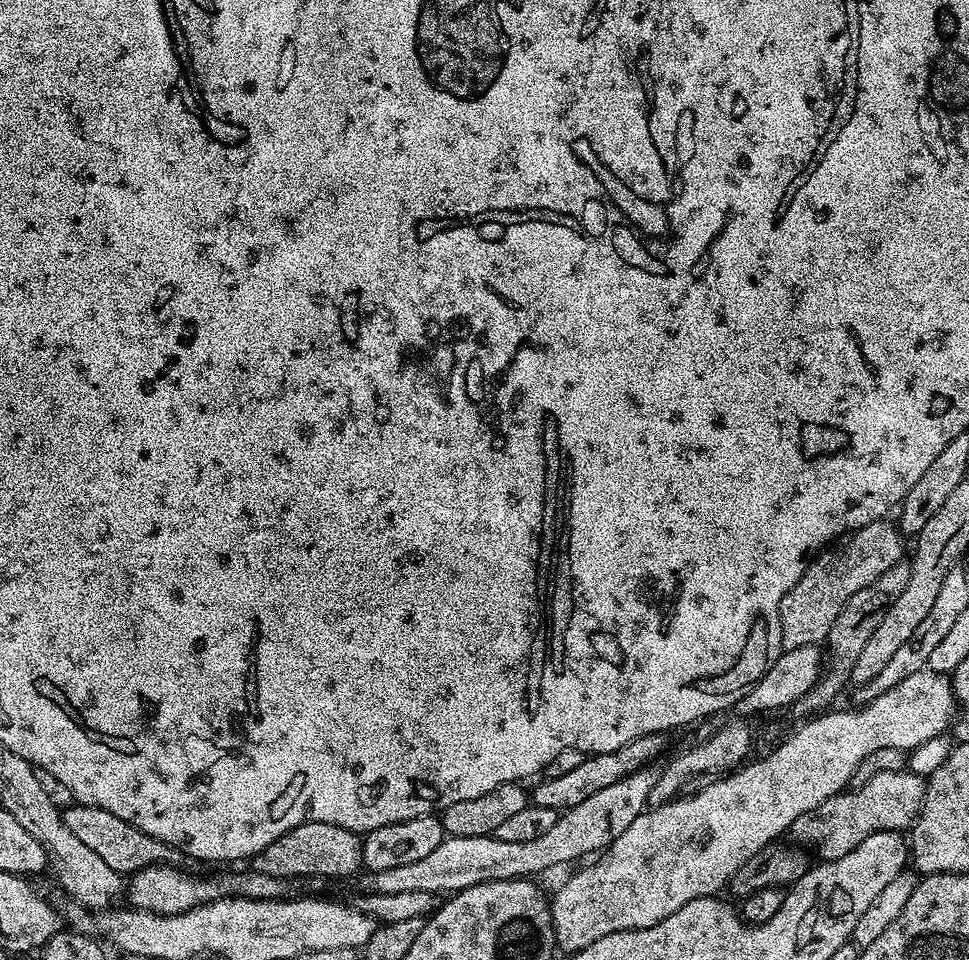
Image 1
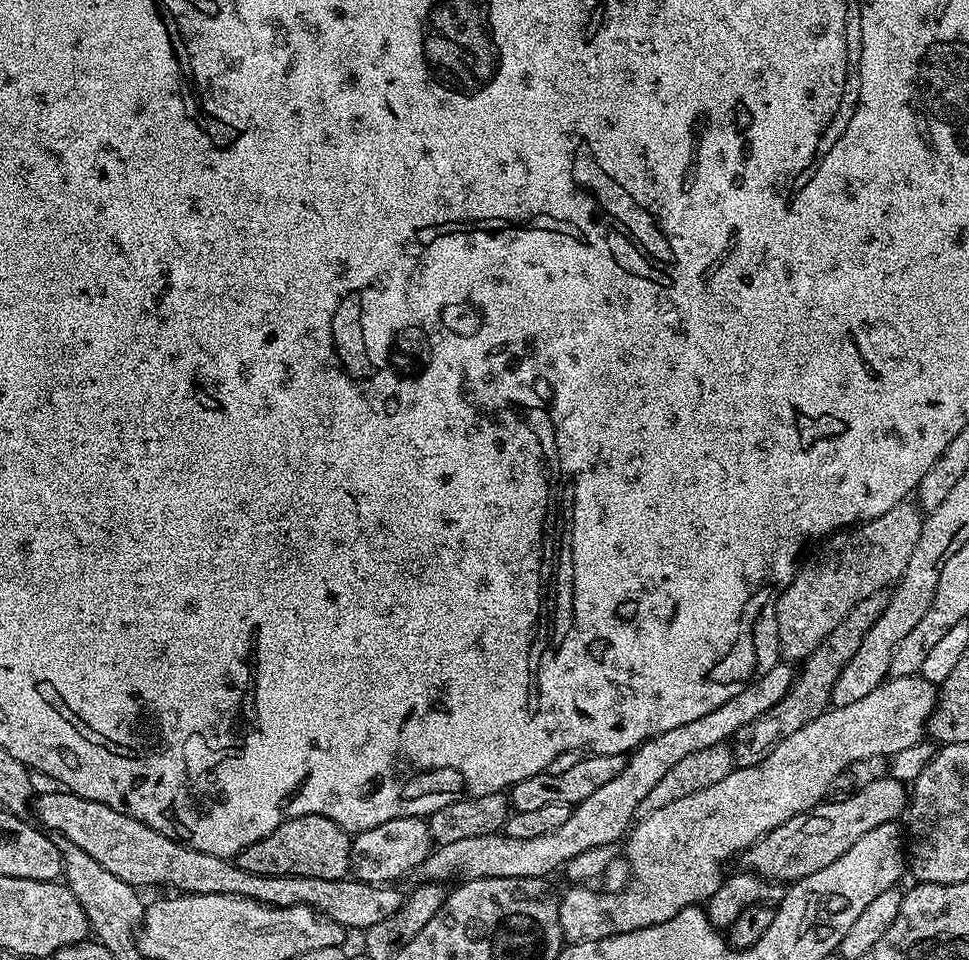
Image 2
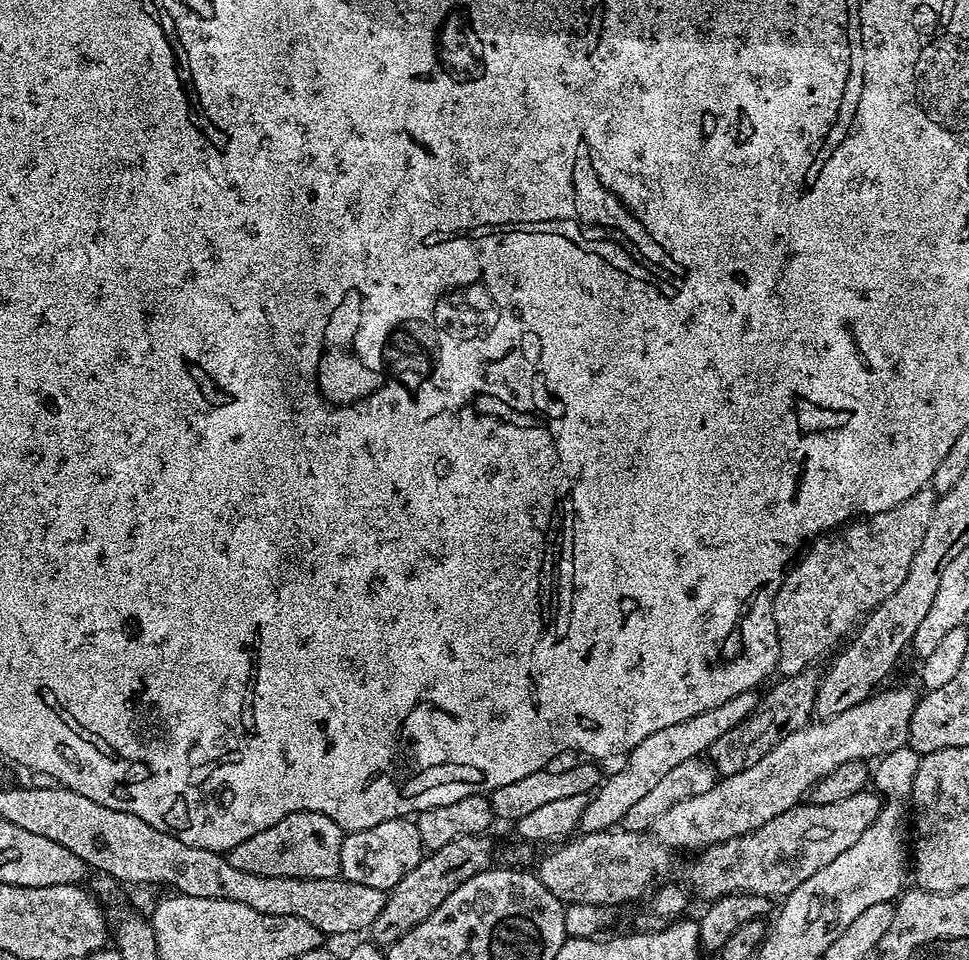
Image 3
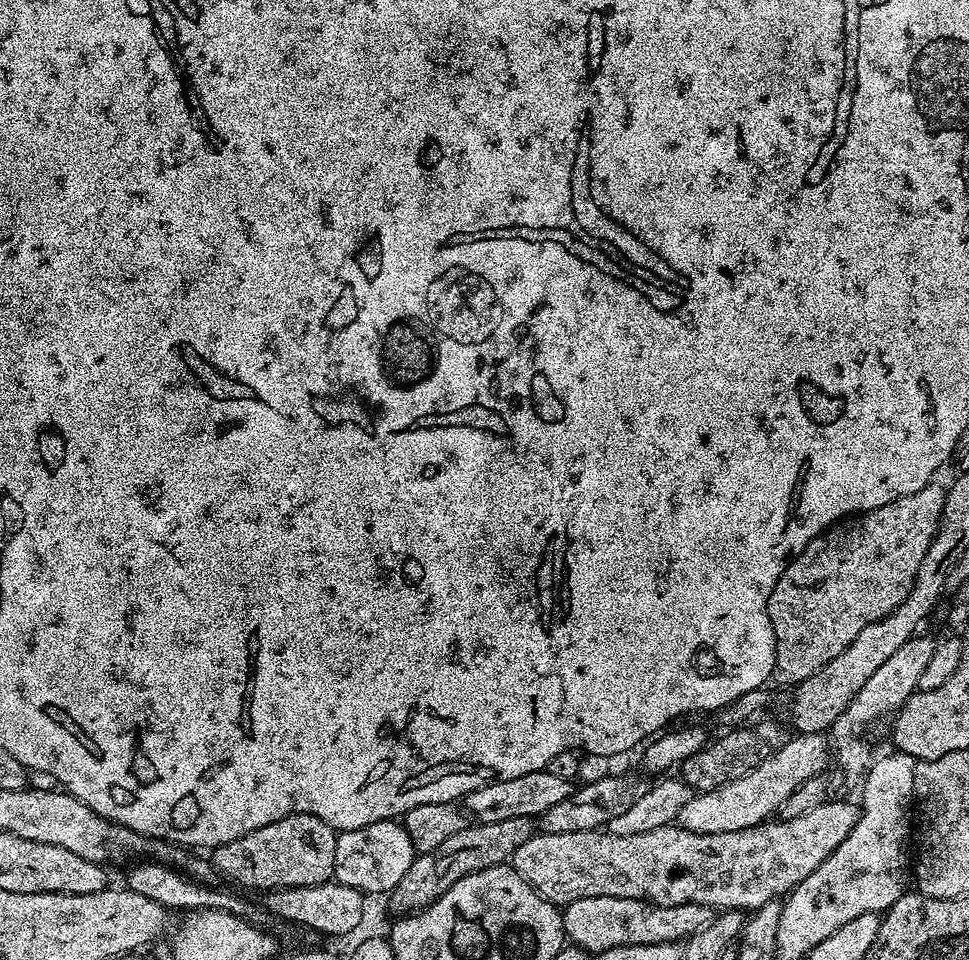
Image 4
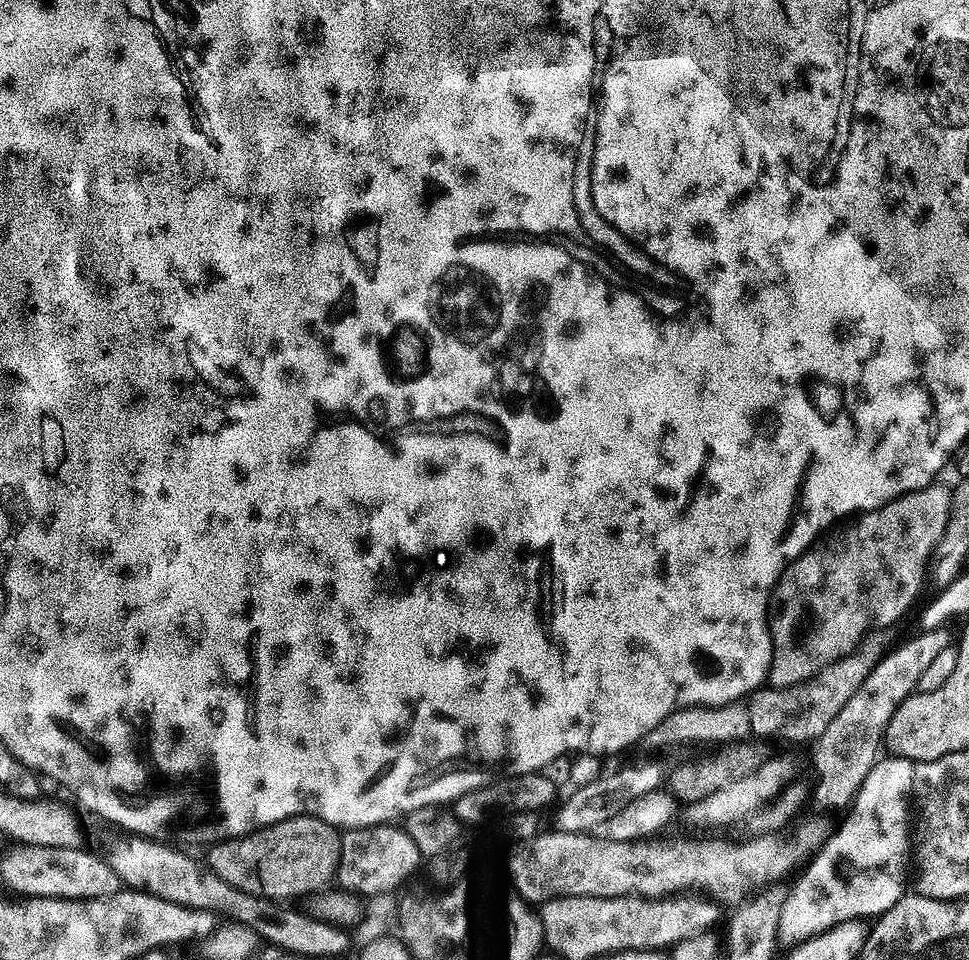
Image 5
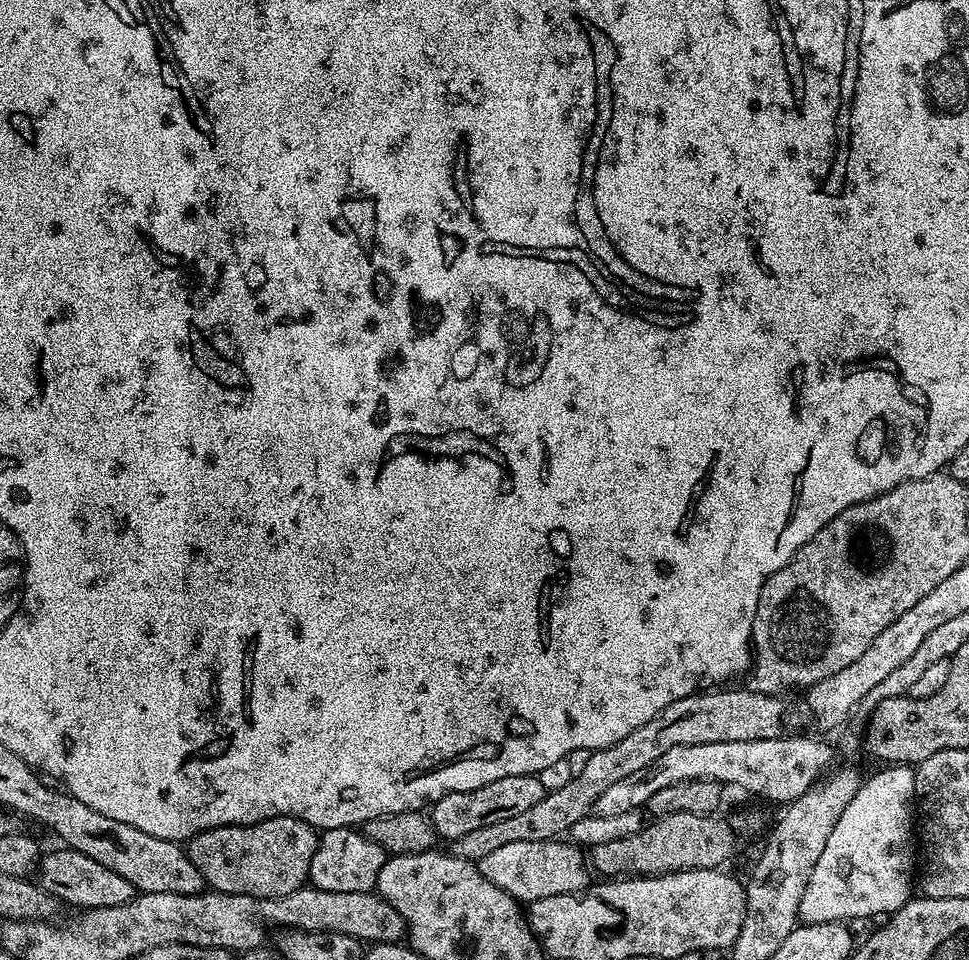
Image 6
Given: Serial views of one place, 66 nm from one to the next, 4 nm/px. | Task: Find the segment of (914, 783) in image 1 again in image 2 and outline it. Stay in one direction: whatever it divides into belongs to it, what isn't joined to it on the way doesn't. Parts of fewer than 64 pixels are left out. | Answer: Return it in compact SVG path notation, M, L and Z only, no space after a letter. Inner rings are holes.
M891 778L870 782L870 786L862 786L848 795L852 796L846 797L845 800L829 799L827 802L815 804L810 810L782 822L782 826L767 832L761 840L754 842L750 848L743 852L743 867L756 872L759 876L765 876L769 882L801 880L826 866L830 866L830 862L838 862L838 858L842 858L842 854L846 854L846 850L850 850L850 846L854 846L854 842L858 842L858 838L862 838L862 834L870 834L870 830L874 830L878 826L899 821L901 819L899 816L903 812L905 815L910 804L909 789L901 781Z

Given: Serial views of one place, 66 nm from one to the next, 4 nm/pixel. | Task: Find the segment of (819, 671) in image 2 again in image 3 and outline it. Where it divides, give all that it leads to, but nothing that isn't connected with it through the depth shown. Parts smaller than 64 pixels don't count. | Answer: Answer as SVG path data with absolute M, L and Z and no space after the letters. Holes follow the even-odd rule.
M815 667L799 672L797 676L785 676L777 679L777 684L767 693L761 695L758 706L734 730L722 734L714 746L710 746L706 753L707 759L721 777L742 774L742 770L750 770L754 762L764 757L782 738L802 730L813 719L816 711L816 691L820 685L821 673Z

